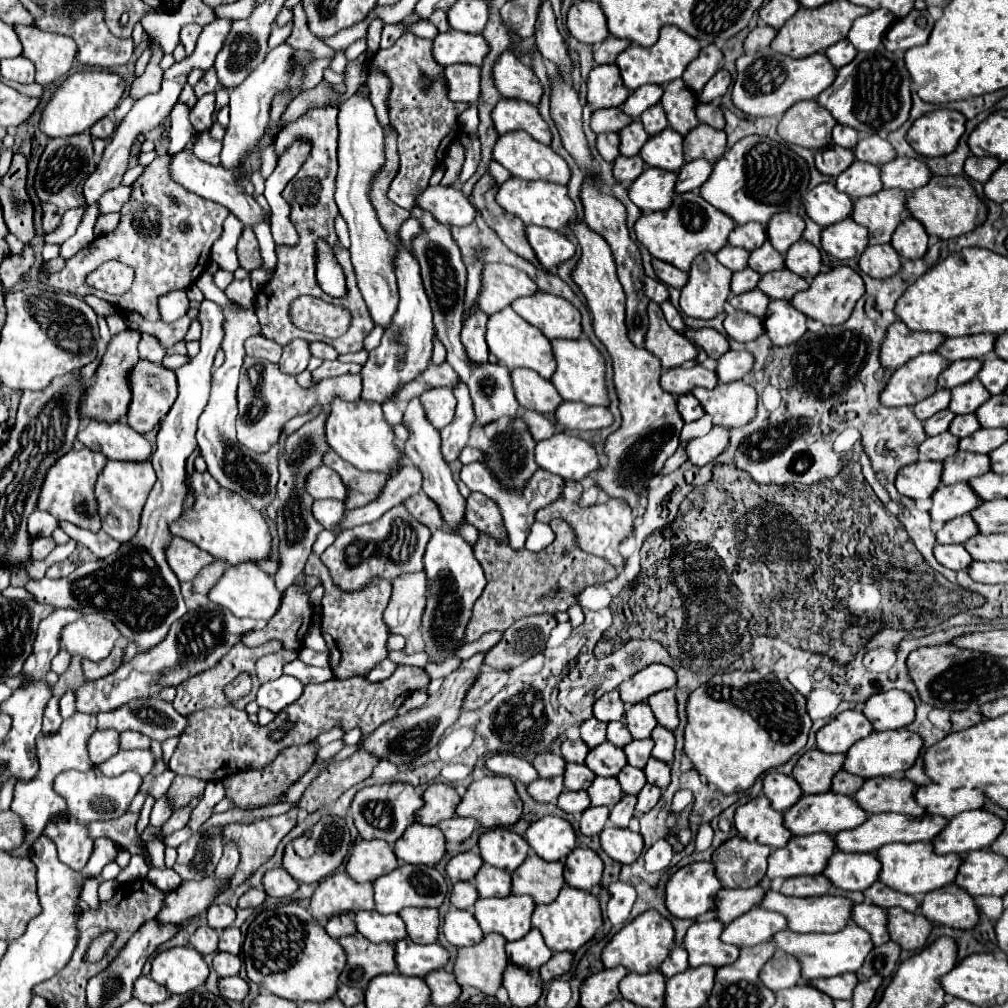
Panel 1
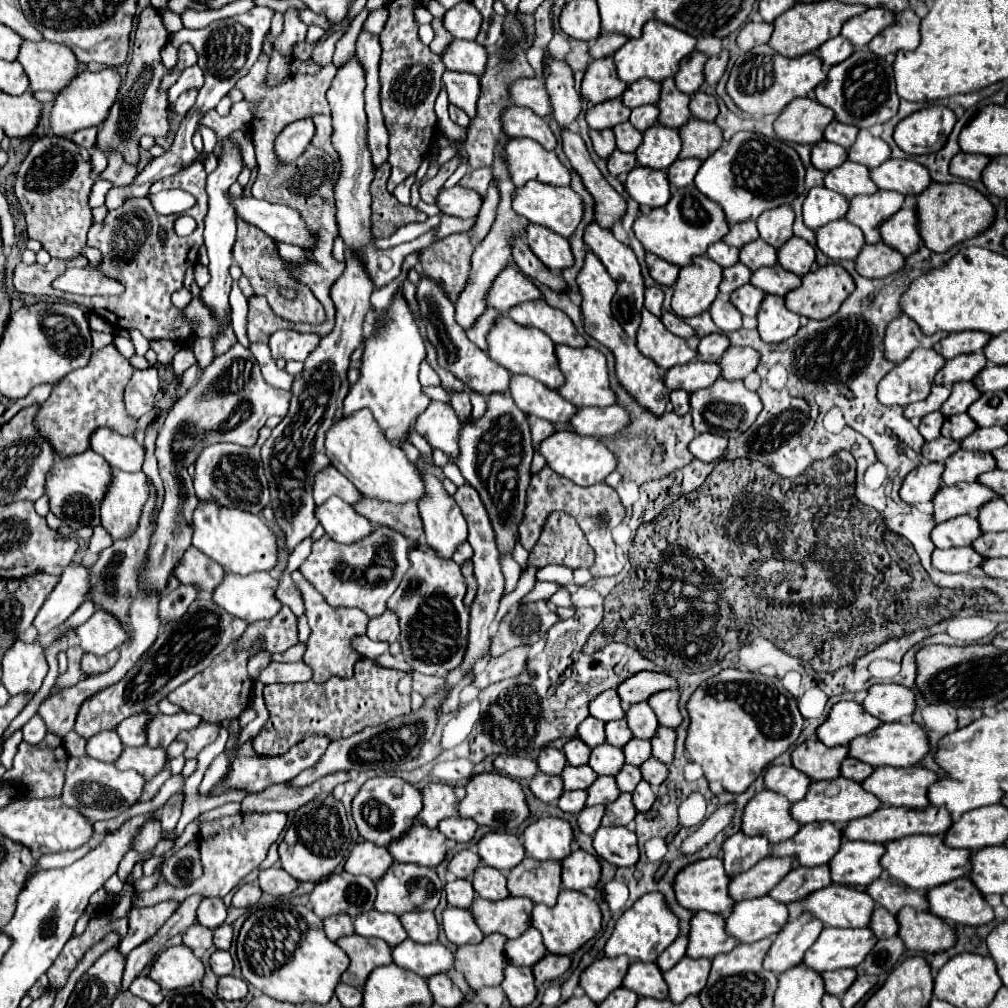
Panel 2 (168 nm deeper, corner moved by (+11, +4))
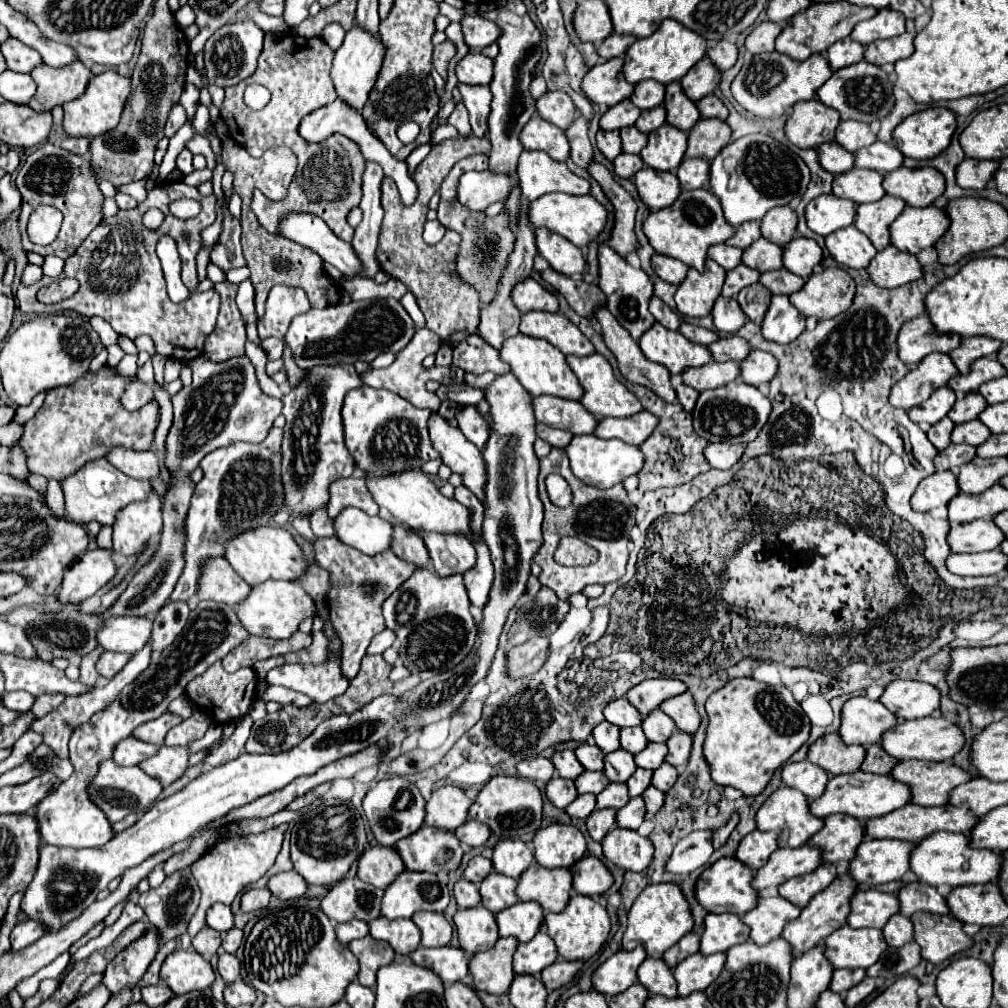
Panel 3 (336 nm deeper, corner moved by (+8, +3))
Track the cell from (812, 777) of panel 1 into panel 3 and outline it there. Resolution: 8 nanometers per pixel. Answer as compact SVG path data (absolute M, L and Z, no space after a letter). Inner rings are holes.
M837 733L819 737L807 751L807 761L819 765L829 775L853 773L859 771L859 765L865 757L865 749L859 745L841 745Z

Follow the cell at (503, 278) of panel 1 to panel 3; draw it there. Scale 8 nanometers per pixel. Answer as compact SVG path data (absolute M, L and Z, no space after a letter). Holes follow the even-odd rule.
M527 277L523 281L519 281L513 291L511 291L513 303L521 313L527 311L559 311L559 303L557 297L553 293L549 293L547 289L543 289L533 277Z

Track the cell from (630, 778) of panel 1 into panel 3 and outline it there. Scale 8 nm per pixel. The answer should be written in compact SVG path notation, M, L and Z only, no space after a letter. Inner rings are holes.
M637 767L637 771L627 781L627 787L629 787L629 795L631 797L641 795L649 785L651 785L651 771L641 769L641 767Z

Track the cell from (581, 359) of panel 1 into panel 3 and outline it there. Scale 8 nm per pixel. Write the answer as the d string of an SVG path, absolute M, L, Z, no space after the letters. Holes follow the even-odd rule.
M593 353L593 355L587 355L587 357L567 355L567 363L569 363L569 367L573 369L573 373L577 375L577 379L583 387L583 397L579 401L581 401L583 407L589 409L589 413L593 413L597 417L629 417L629 415L643 411L637 397L625 385L621 385L615 379L613 369L603 355L599 355L599 353Z

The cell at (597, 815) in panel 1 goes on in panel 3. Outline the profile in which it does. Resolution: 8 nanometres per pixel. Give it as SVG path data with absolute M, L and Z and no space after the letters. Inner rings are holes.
M603 809L603 811L593 811L587 817L587 831L593 837L593 841L601 841L605 833L615 825L615 809Z

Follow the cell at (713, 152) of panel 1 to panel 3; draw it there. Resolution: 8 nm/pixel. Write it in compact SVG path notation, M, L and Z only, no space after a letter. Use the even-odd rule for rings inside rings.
M699 119L689 131L687 157L701 157L713 161L715 155L729 143L731 129L721 119Z

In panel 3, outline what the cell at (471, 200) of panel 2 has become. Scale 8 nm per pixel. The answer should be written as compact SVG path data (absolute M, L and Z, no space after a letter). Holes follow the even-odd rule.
M491 171L463 173L457 187L457 199L471 211L485 211L491 203L503 201L511 191L507 177L491 177Z

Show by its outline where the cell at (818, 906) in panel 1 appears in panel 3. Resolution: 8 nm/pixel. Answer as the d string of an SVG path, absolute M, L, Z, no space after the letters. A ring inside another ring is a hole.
M875 889L857 891L851 897L851 911L847 915L849 927L883 927L891 915L899 911L899 901L893 893Z

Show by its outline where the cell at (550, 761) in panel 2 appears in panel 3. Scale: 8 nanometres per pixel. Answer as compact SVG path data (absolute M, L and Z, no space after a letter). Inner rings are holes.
M567 749L565 751L555 751L551 761L553 761L559 777L575 779L575 777L579 777L579 773L583 773L583 765L579 765L573 751L567 751Z

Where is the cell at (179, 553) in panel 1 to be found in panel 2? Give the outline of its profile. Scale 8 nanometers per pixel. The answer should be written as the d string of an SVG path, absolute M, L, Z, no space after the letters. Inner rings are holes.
M190 546L184 552L180 564L174 568L174 576L180 578L182 584L194 586L198 592L214 592L214 588L224 578L224 568L212 558L204 556L198 548Z

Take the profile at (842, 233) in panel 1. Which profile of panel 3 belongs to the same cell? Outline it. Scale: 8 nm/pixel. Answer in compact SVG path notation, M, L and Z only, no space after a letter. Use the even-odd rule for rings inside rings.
M849 225L845 229L827 235L825 247L839 265L853 269L865 269L877 253L871 241L855 225Z

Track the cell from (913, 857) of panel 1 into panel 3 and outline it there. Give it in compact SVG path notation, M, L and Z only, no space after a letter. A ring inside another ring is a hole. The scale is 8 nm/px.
M931 833L929 837L921 839L915 845L915 851L911 853L909 865L915 877L921 883L927 883L931 887L939 885L951 885L951 887L961 887L961 885L973 885L973 883L989 883L997 879L999 871L999 861L1001 855L987 851L987 849L971 849L967 847L969 839L963 833Z

